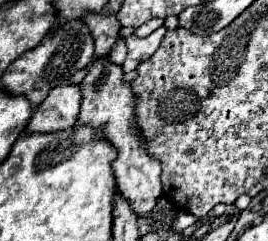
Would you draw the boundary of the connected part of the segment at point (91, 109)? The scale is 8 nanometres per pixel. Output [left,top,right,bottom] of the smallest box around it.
[77,58,161,216]

